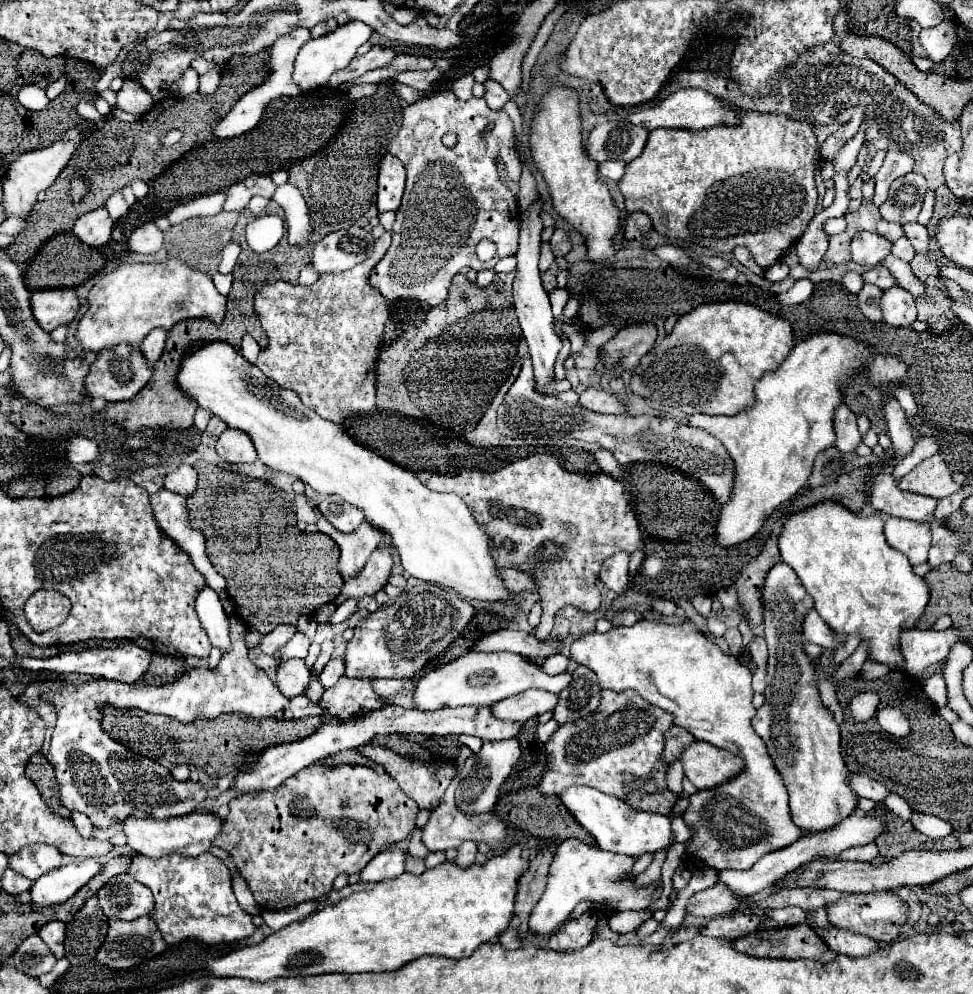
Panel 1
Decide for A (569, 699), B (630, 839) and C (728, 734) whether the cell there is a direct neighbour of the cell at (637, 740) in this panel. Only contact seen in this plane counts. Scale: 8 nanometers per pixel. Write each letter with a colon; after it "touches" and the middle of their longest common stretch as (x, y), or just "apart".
A: touches (587, 714)
B: touches (596, 790)
C: touches (643, 698)

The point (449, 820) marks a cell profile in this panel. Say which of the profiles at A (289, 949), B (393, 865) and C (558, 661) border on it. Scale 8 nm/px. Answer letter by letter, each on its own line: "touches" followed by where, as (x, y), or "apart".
A: touches (506, 851)
B: apart
C: apart

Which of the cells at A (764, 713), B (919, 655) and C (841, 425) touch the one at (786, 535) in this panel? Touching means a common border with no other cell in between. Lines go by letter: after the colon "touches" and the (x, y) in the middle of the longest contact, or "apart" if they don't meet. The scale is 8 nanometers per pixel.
A: touches (800, 581)
B: touches (899, 646)
C: apart

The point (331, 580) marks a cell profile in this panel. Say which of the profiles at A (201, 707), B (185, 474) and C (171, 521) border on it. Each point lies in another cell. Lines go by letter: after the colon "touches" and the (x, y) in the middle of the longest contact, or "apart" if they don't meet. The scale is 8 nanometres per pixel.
A: touches (241, 619)
B: touches (196, 483)
C: touches (208, 557)

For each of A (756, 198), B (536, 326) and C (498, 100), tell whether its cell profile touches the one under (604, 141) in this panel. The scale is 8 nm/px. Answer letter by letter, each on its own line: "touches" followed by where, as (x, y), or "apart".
A: touches (642, 150)
B: apart
C: apart

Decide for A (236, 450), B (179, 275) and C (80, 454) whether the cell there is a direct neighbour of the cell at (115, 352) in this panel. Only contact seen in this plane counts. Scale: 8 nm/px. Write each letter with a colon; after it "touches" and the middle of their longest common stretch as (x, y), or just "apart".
A: apart
B: touches (119, 344)
C: apart

